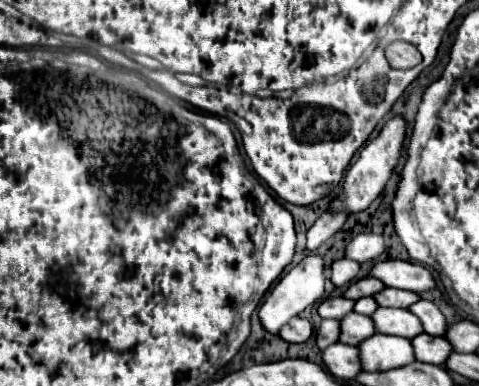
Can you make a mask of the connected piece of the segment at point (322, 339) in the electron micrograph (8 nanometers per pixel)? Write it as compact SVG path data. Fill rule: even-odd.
M322 320L316 336L316 344L320 350L326 350L330 344L338 342L340 338L340 322L338 320Z

